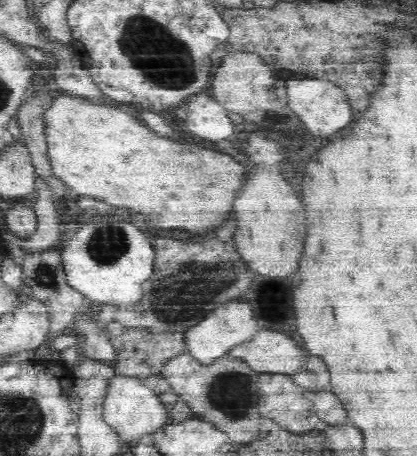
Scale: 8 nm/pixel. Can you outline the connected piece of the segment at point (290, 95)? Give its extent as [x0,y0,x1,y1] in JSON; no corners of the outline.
[285,76,354,136]

